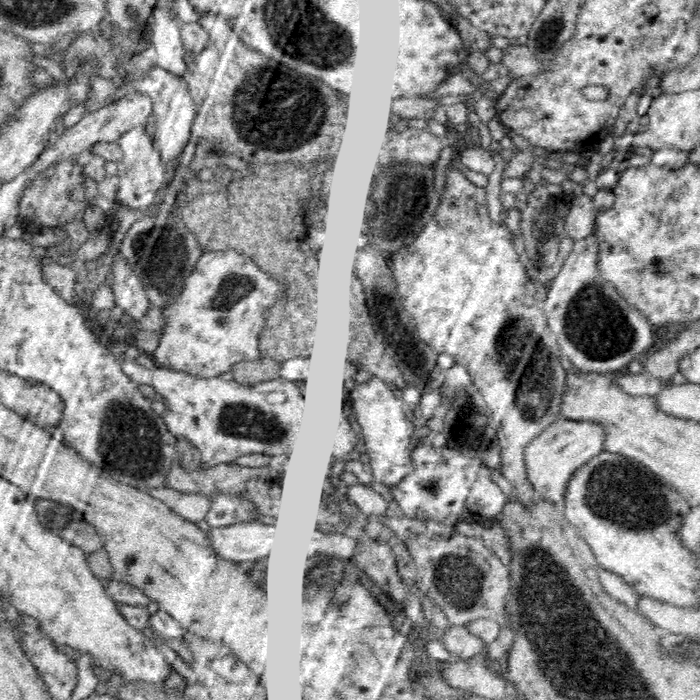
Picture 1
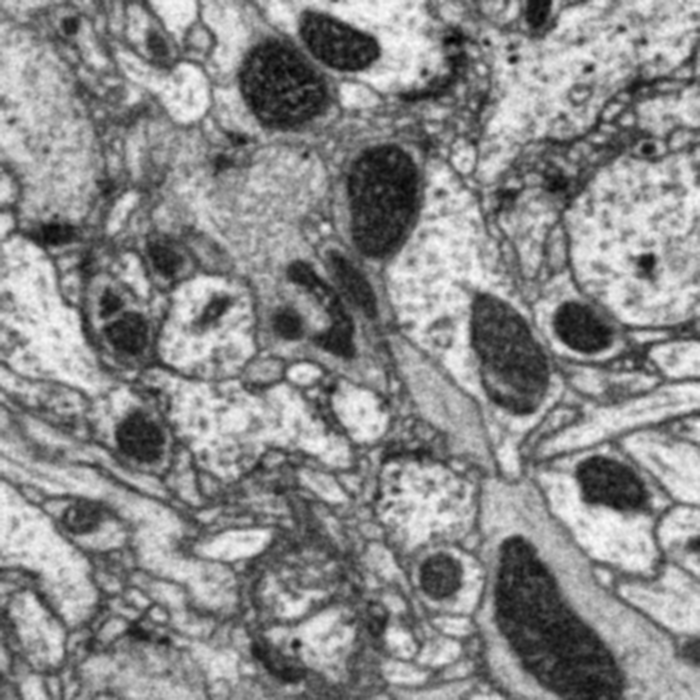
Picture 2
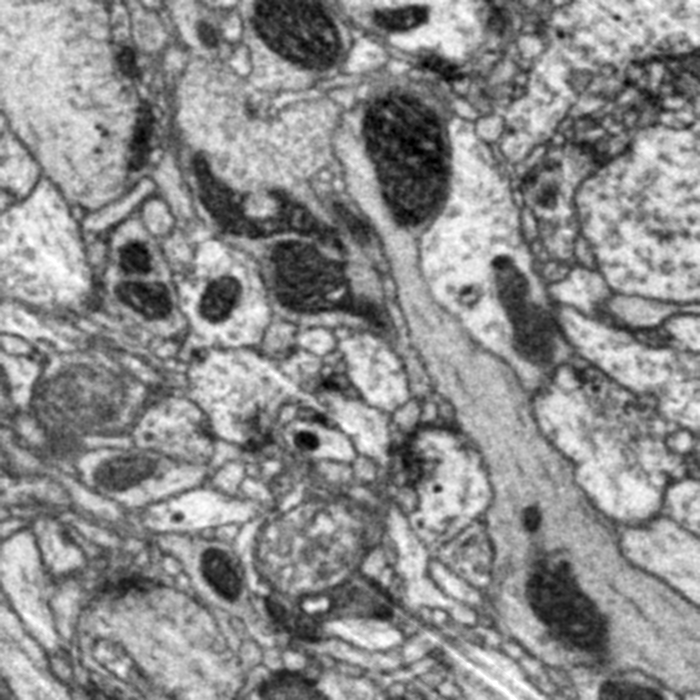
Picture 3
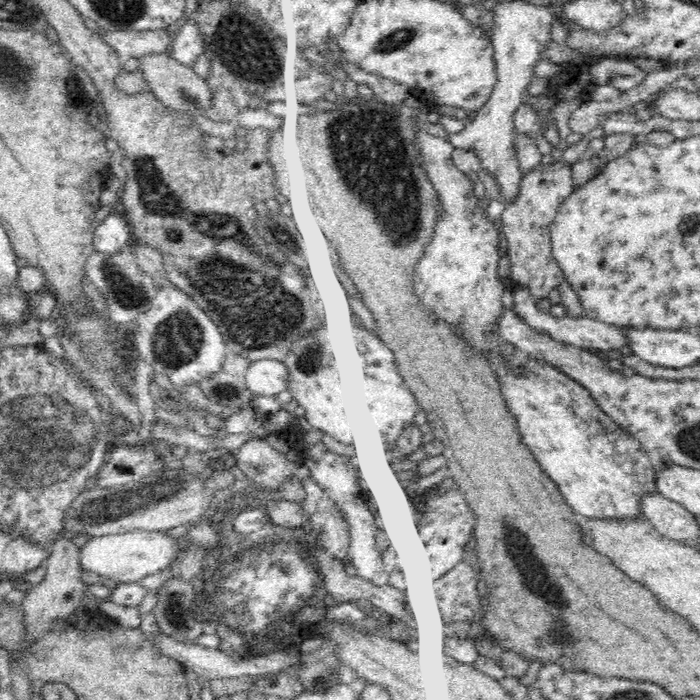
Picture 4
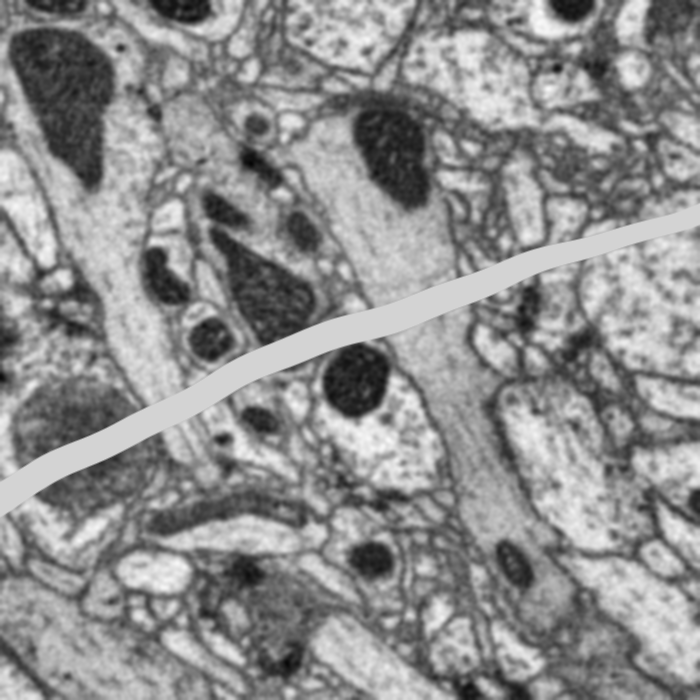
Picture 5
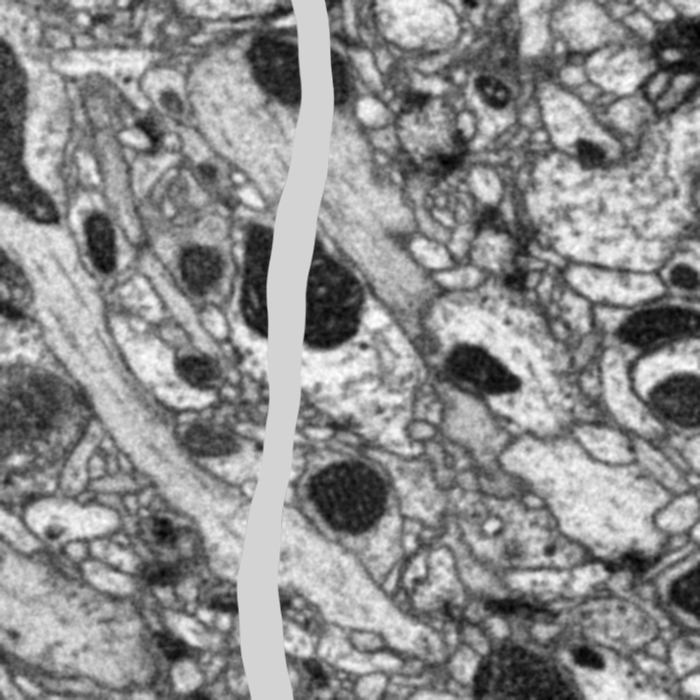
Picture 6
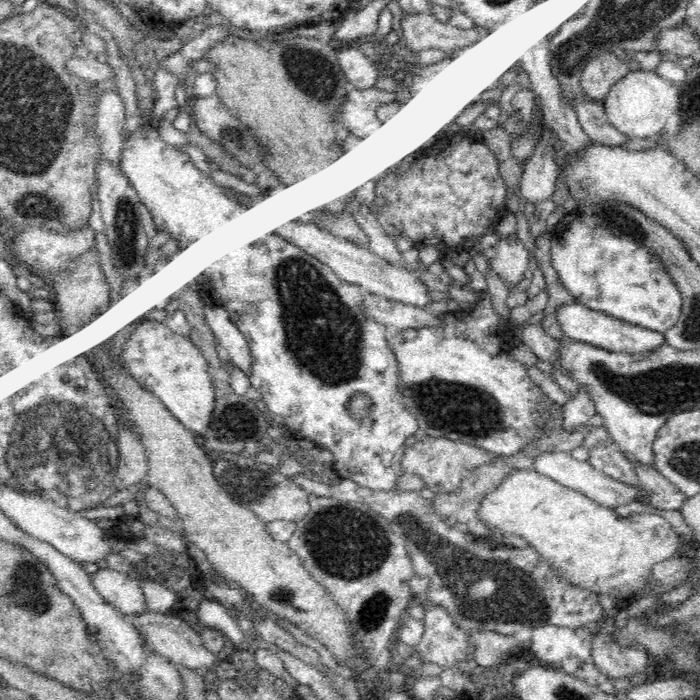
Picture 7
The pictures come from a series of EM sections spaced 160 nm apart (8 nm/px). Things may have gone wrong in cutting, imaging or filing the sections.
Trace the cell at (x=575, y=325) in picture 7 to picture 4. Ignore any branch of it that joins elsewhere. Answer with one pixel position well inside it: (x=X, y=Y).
(x=677, y=349)

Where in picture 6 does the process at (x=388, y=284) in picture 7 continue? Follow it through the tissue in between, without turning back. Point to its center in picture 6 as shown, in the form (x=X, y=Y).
(x=436, y=257)

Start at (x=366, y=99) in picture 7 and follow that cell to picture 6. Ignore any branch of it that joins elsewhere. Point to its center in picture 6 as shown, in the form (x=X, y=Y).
(x=373, y=114)

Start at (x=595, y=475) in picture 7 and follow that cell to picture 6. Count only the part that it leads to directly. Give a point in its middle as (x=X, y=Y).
(x=609, y=445)

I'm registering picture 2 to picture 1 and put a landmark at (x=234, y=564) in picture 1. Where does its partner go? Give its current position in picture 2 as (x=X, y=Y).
(x=249, y=565)

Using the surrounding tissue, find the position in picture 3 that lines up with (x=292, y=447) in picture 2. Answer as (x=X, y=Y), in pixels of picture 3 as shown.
(x=316, y=412)

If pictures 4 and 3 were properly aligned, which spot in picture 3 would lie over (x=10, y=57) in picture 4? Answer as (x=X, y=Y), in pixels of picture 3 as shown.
(x=59, y=12)

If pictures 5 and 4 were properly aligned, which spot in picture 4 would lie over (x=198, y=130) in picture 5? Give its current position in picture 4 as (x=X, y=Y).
(x=143, y=126)

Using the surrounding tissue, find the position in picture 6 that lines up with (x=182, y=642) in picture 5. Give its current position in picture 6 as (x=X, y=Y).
(x=138, y=593)

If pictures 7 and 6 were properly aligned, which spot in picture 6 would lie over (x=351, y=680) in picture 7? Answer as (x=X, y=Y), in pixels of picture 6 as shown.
(x=353, y=636)

